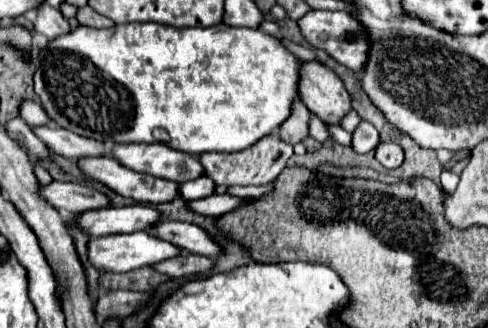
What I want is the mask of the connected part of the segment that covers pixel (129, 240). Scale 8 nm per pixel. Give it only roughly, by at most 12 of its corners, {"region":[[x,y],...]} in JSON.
{"region":[[147,231],[93,237],[87,263],[125,273],[179,255]]}

